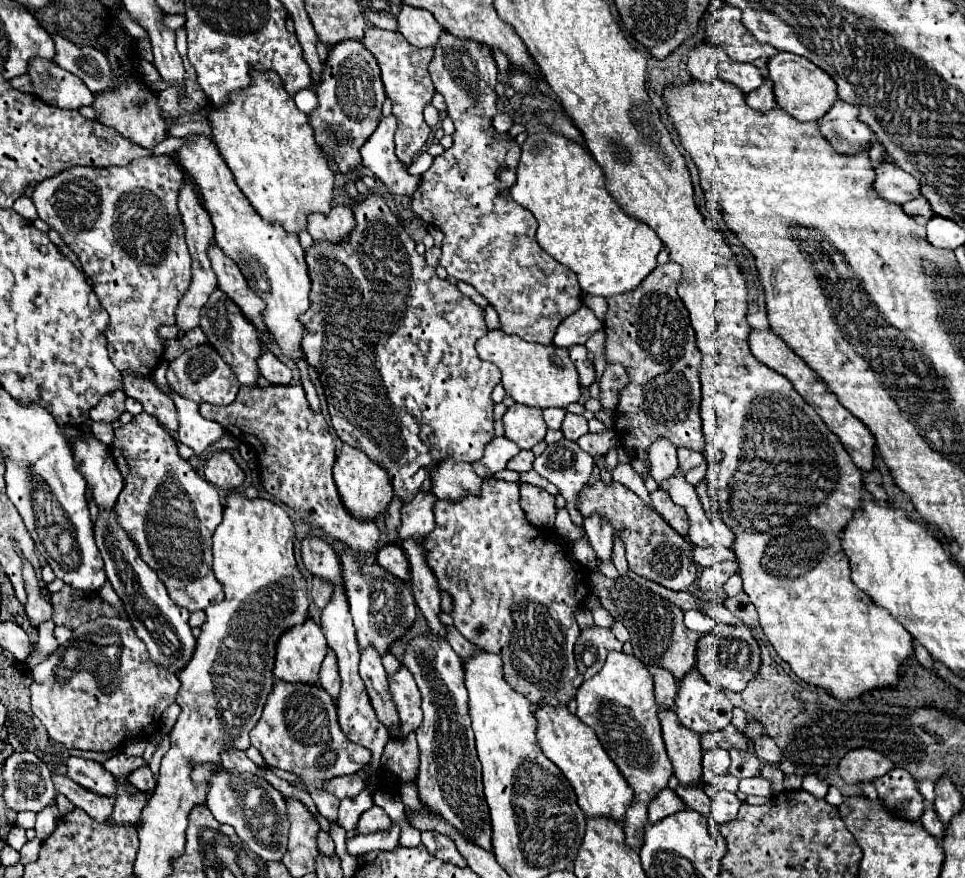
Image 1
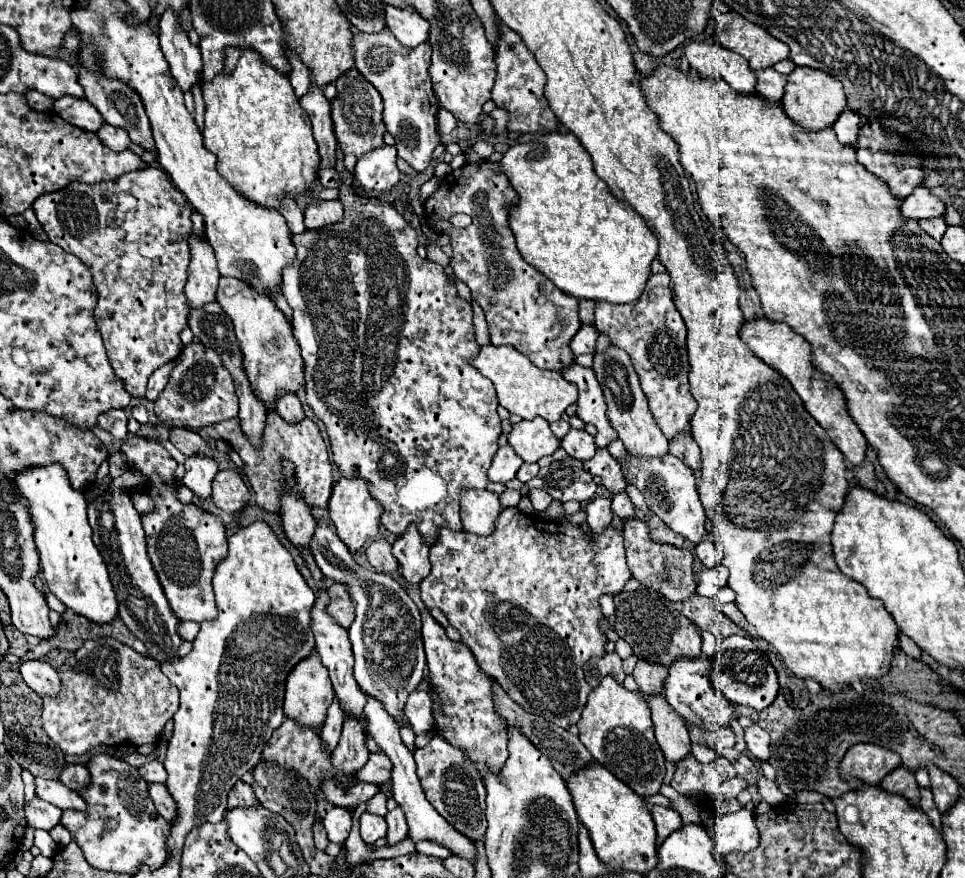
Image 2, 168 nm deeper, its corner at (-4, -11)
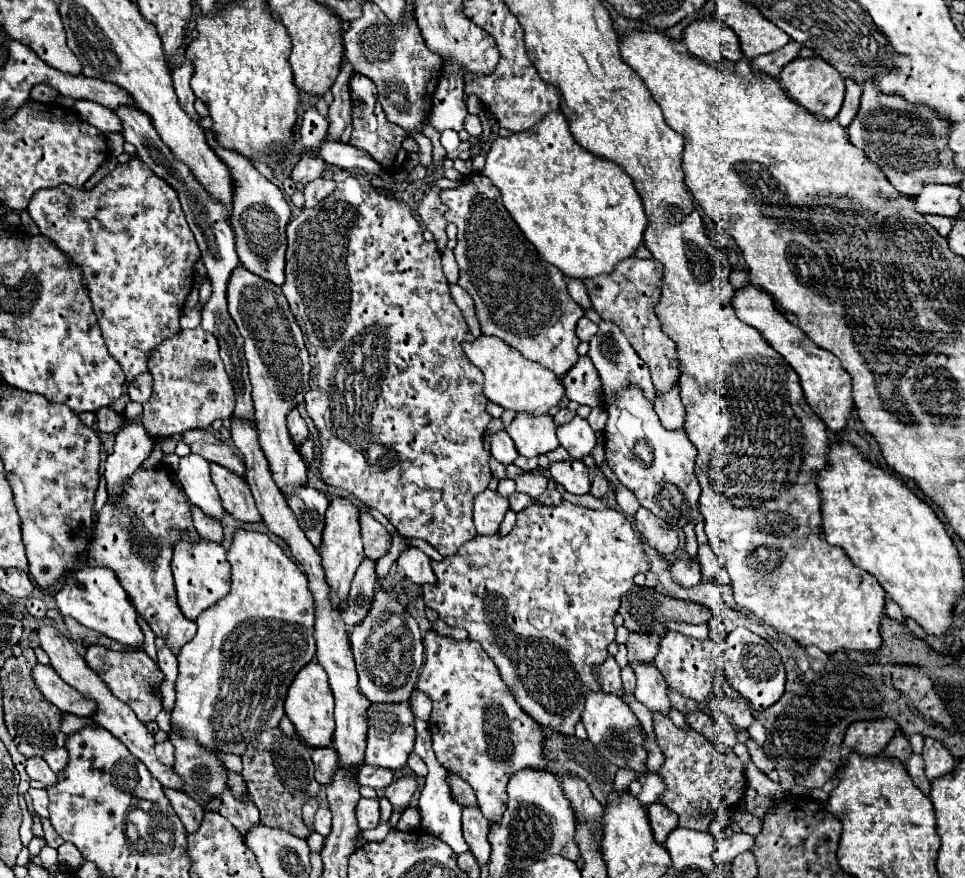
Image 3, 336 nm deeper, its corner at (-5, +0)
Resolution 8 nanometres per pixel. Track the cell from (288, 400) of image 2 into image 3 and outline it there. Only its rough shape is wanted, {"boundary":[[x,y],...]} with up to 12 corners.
{"boundary":[[298,409],[288,415],[288,431],[296,449],[306,441],[308,429]]}

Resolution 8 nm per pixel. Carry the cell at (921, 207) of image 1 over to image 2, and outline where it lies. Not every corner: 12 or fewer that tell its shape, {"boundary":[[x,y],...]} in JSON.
{"boundary":[[943,218],[919,220],[919,226],[933,238],[941,240],[945,234]]}

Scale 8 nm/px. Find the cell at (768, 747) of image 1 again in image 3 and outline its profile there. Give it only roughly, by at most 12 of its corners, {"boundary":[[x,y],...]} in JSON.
{"boundary":[[716,697],[710,709],[722,711],[738,729],[748,729],[754,713],[744,697]]}

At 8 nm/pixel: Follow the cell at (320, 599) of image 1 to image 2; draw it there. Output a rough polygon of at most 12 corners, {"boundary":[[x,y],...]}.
{"boundary":[[343,584],[327,588],[327,614],[343,628],[353,622],[353,602]]}

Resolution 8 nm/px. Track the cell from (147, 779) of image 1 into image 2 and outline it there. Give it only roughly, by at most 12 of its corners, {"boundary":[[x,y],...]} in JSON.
{"boundary":[[149,784],[149,798],[165,820],[175,818],[175,806],[165,784]]}

